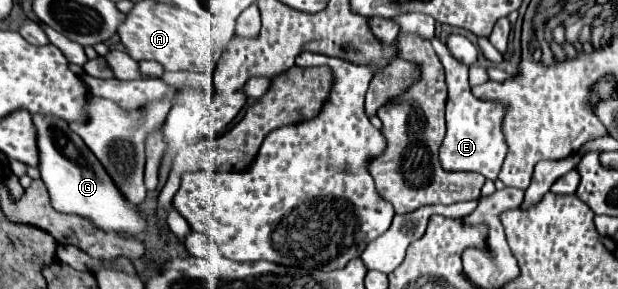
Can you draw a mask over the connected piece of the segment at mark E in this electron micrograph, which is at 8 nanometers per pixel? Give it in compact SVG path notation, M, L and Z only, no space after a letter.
M436 35L432 37L432 47L446 69L446 85L448 85L448 103L446 103L448 133L440 147L442 169L444 171L476 171L476 173L482 173L486 179L496 181L500 165L506 155L506 143L504 143L504 135L500 127L504 107L492 101L480 101L470 93L468 67L458 63Z

